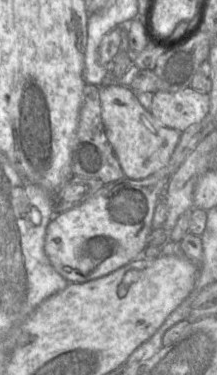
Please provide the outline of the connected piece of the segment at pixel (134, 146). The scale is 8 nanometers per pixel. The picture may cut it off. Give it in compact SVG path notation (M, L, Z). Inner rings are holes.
M107 82L100 87L100 100L106 136L127 179L145 179L167 165L181 132L165 127L145 110L130 87Z

